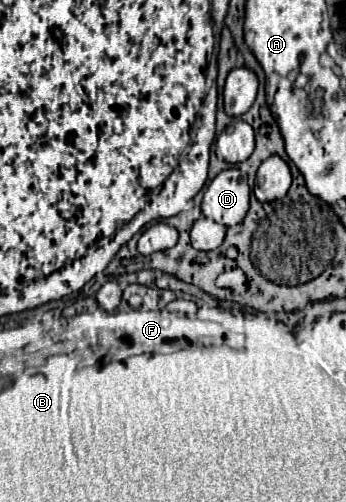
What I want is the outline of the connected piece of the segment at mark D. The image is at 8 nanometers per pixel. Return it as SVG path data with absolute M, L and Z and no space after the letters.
M239 167L221 171L209 185L201 203L205 217L221 225L237 225L245 219L249 211L251 189L247 183L247 173Z

